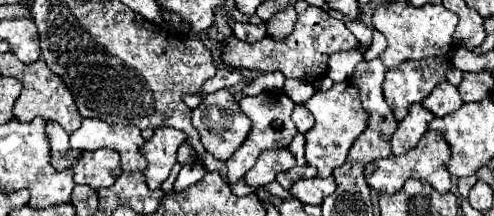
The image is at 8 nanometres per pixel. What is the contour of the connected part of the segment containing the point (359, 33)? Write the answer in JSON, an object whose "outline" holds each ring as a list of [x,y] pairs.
{"outline":[[[347,21],[347,29],[357,37],[357,41],[361,43],[363,49],[367,49],[371,45],[371,29],[363,21]]]}

